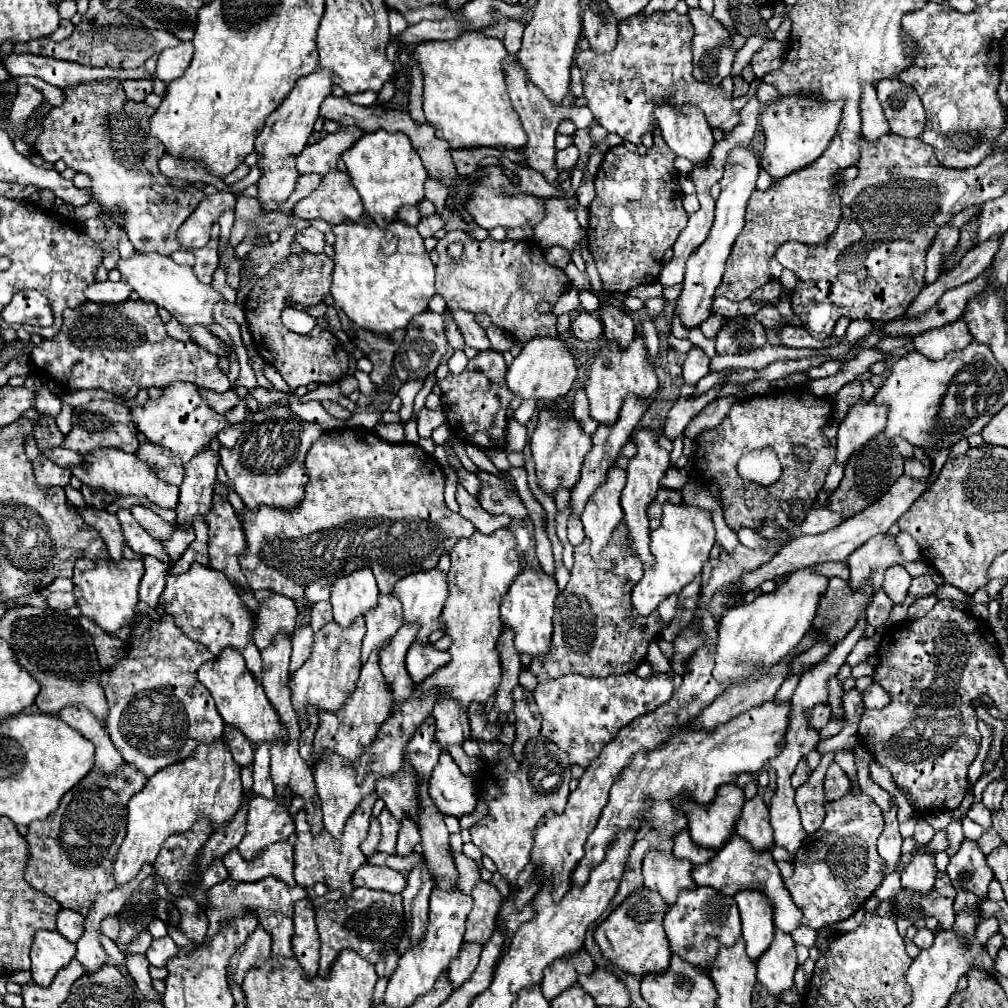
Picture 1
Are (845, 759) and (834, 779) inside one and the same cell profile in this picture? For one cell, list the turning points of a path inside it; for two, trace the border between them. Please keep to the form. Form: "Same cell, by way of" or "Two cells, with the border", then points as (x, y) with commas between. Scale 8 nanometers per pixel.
Two cells, with the border (835, 761), (837, 761), (841, 765), (841, 768), (847, 773), (847, 776), (849, 777), (851, 787), (848, 795)

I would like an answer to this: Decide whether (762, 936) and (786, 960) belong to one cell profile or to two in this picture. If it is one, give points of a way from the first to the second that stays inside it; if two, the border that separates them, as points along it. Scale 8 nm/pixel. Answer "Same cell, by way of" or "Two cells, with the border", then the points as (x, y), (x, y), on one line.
Two cells, with the border (755, 962), (763, 955), (763, 952), (766, 952), (771, 947), (771, 944), (774, 940), (776, 929)

